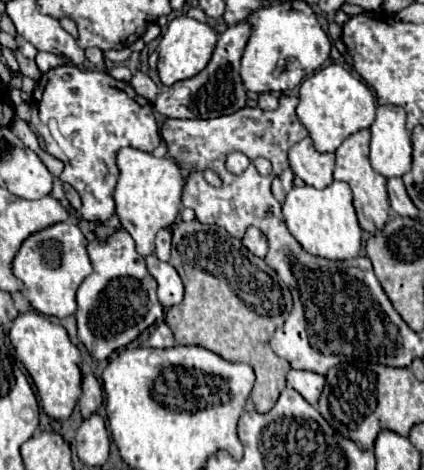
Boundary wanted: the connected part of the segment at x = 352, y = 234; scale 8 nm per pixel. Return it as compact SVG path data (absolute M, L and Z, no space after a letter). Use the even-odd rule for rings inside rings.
M334 181L326 189L314 189L310 185L294 187L282 205L282 213L286 217L286 225L292 237L302 245L304 251L334 261L358 257L362 243L362 229L356 219L356 211L352 205L352 191L348 183Z

